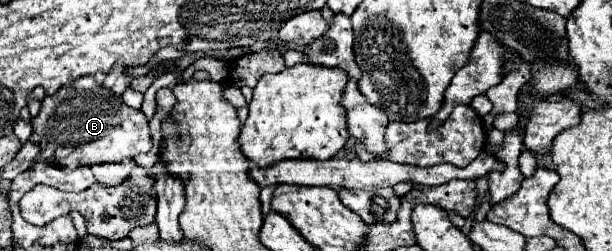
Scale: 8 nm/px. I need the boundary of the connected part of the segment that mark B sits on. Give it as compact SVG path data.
M80 77L70 85L60 87L54 95L48 95L42 101L40 115L32 119L32 127L34 133L30 141L38 143L42 149L38 161L56 161L68 169L134 159L136 155L150 151L152 143L144 113L122 103L122 97L116 97L98 85L94 77Z

